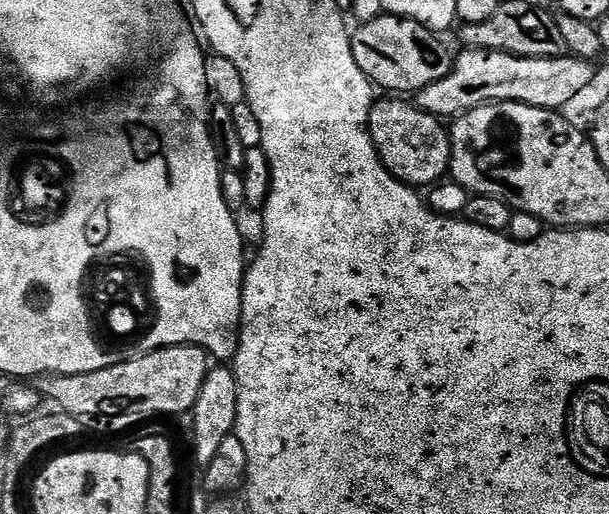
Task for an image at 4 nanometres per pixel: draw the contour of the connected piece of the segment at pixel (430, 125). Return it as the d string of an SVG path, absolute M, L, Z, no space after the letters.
M406 98L375 99L370 112L370 137L383 166L415 190L437 185L450 171L450 134L441 119Z

